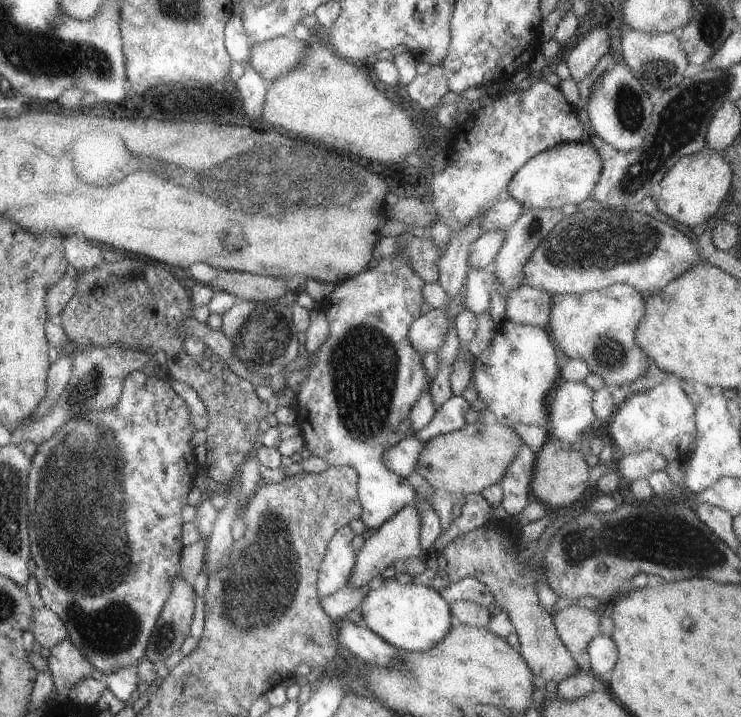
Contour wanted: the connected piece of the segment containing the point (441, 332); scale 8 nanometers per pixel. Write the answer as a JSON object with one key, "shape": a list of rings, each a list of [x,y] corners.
{"shape":[[[432,307],[429,312],[419,314],[407,330],[407,342],[423,357],[441,346],[447,330],[447,318],[440,308]]]}

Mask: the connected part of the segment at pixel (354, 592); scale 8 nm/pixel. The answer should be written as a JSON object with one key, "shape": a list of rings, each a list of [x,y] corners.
{"shape":[[[378,575],[371,578],[367,584],[359,586],[359,588],[353,588],[353,586],[345,584],[339,590],[335,590],[333,594],[318,598],[319,604],[321,604],[321,609],[330,620],[341,620],[348,612],[360,608],[361,600],[365,598],[365,594],[369,594],[369,590],[379,588],[383,582],[385,582],[385,579]]]}

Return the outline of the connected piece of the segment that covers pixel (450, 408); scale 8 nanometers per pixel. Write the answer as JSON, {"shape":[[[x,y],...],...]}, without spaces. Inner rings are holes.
{"shape":[[[462,396],[447,398],[447,400],[435,410],[431,421],[420,430],[417,430],[413,434],[413,438],[419,440],[419,442],[423,442],[441,433],[454,432],[462,428],[466,424],[464,416],[467,404]]]}

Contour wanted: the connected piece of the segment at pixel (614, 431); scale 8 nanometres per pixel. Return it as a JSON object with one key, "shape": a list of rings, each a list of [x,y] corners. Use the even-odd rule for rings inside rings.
{"shape":[[[655,384],[649,390],[629,394],[629,397],[617,406],[608,423],[611,433],[610,443],[623,451],[624,455],[648,449],[657,452],[665,462],[671,462],[671,460],[685,462],[690,456],[690,445],[695,440],[694,405],[689,400],[689,396],[685,394],[685,390],[676,384]]]}

